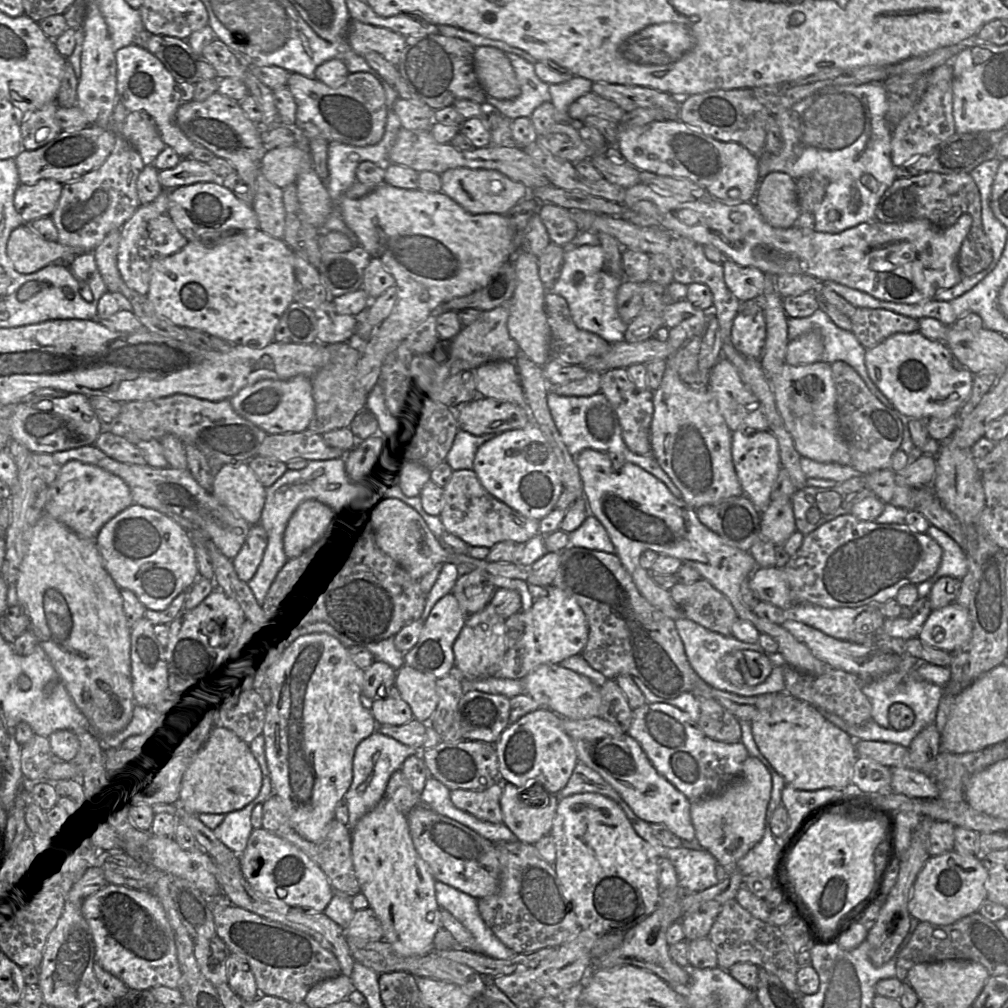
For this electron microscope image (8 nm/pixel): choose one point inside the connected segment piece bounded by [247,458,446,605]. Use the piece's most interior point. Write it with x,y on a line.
326,481

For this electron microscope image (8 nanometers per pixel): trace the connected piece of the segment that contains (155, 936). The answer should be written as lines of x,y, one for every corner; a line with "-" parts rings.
106,884
82,901
81,913
93,938
95,962
104,970
120,979
130,990
146,990
157,986
178,988
181,970
173,931
160,901
152,892

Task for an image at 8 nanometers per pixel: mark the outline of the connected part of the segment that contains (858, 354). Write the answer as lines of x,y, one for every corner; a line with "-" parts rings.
820,308
816,310
811,316
805,318
788,318
788,339
789,341
797,338
803,333
816,330
818,331
823,339
824,343
824,352
821,357
821,362
831,364
836,361
842,361
850,365
863,379
869,390
887,407
893,409
899,418
902,420
903,424
907,424
907,421
911,421
912,418
902,414
899,410
896,409
894,404
877,388
869,377
866,363
865,363
865,354
866,349
861,345
856,336
852,331
847,331
839,328
832,320
825,314

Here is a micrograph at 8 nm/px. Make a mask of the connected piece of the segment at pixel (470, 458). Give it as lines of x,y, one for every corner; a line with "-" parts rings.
460,429
445,461
450,465
453,471
463,469
472,470
478,448
497,435
498,434
485,434
475,436

